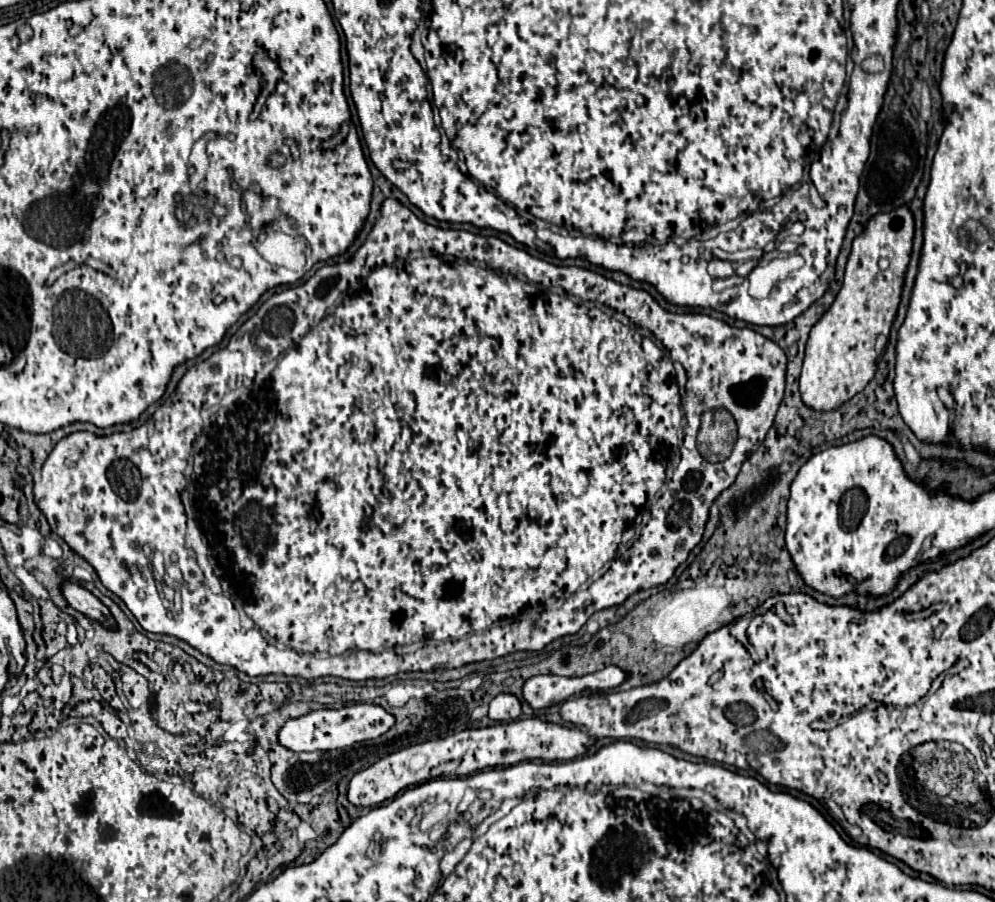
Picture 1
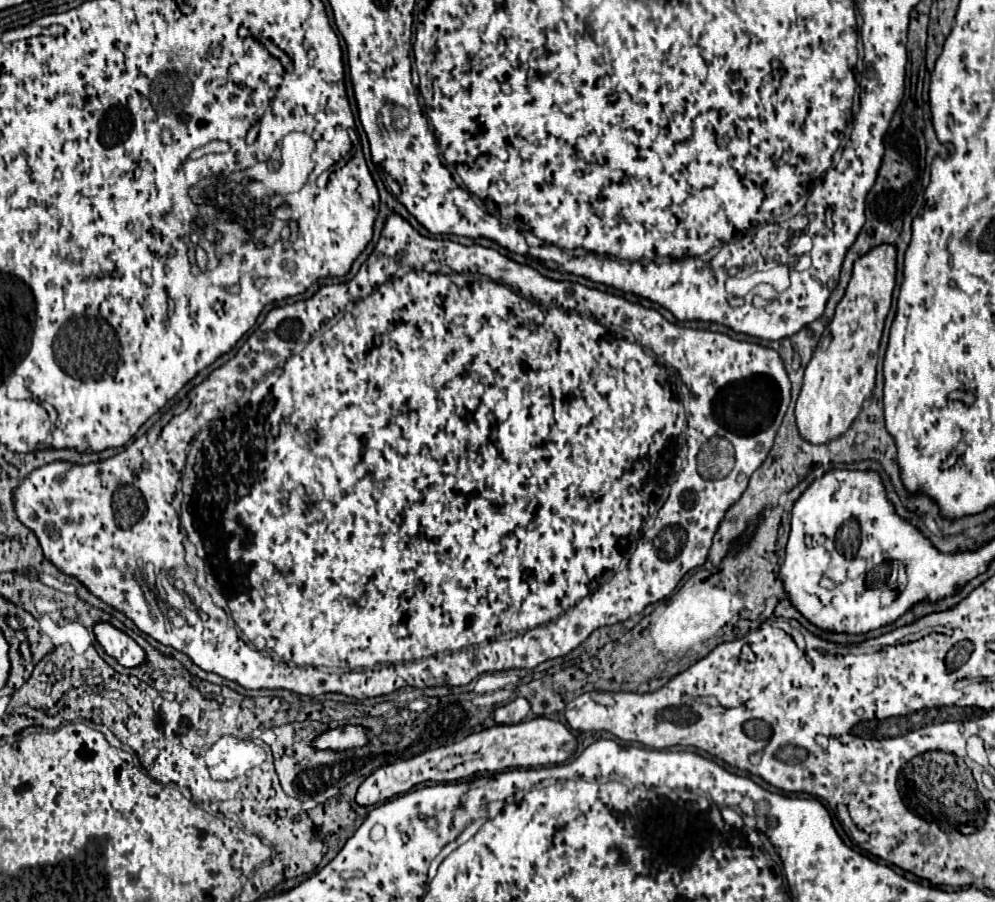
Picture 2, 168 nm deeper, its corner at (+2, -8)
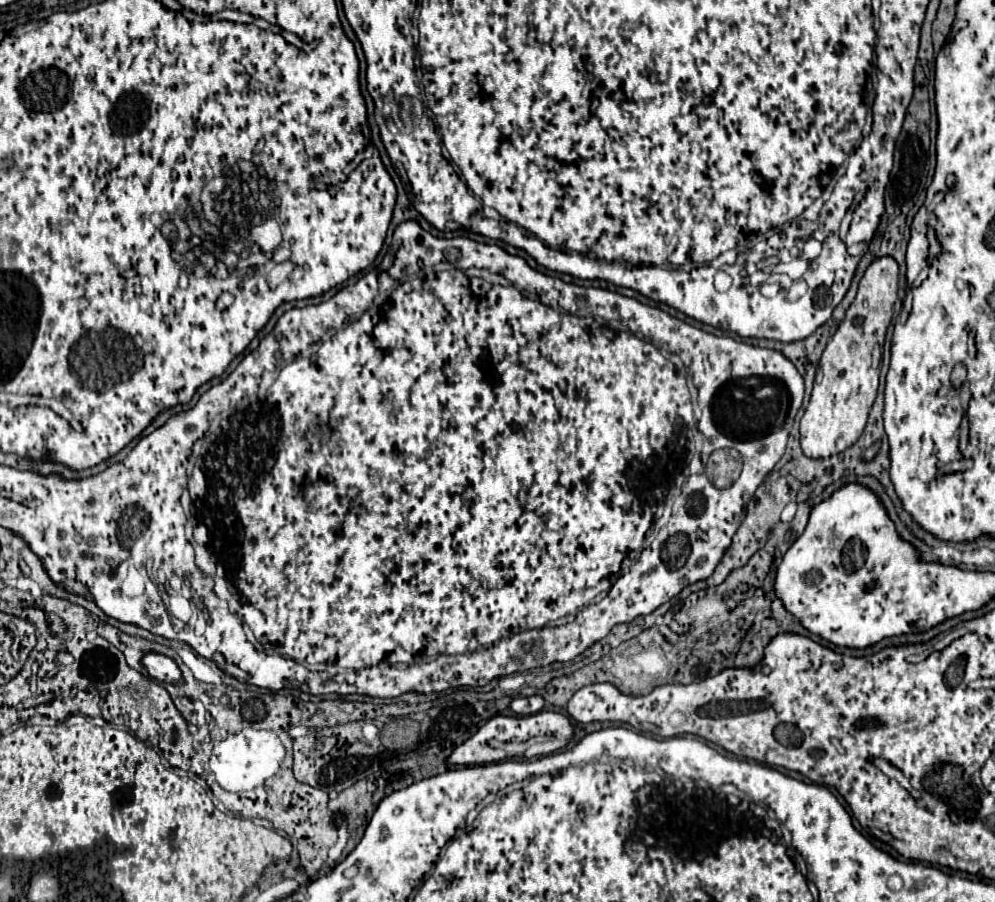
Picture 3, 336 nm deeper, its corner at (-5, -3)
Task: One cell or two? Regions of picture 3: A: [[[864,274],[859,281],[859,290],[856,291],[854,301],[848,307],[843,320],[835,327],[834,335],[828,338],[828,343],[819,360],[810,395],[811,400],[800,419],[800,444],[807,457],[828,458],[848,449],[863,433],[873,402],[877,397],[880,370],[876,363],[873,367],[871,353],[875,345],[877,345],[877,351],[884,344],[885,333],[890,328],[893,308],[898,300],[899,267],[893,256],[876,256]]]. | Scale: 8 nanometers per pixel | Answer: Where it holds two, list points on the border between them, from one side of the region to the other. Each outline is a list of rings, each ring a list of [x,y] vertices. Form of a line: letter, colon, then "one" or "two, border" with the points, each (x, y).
A: one

